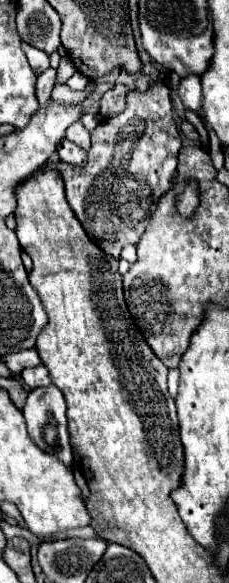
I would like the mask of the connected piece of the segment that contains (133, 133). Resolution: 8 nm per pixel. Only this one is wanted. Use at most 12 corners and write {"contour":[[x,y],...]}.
{"contour":[[130,90],[84,166],[46,162],[106,254],[140,242],[172,188],[170,90]]}

